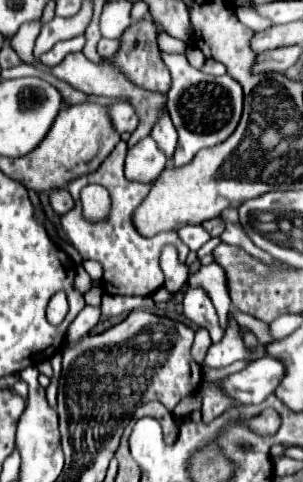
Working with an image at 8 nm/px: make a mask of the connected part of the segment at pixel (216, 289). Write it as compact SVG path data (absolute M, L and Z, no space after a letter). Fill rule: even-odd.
M220 264L200 266L200 270L194 276L190 276L188 284L190 286L204 286L204 290L208 288L208 296L212 298L212 304L218 312L220 326L226 328L232 302L230 302L230 294L228 294L228 276L226 276L224 268Z

